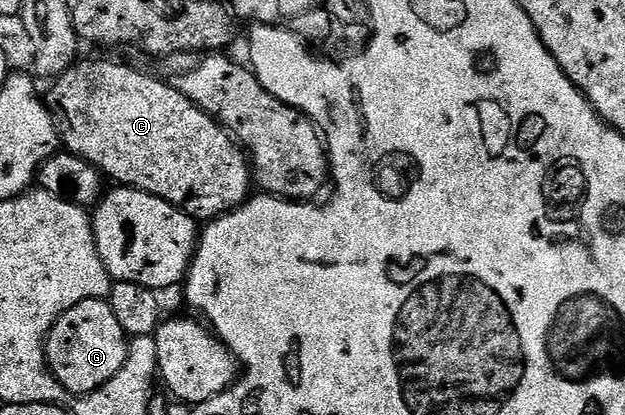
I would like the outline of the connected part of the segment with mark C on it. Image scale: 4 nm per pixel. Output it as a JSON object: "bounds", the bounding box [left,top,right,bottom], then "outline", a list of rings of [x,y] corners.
{"bounds":[47,63,251,221],"outline":[[[83,63],[52,80],[53,88],[47,94],[49,113],[68,154],[87,160],[102,176],[110,175],[114,184],[151,193],[201,221],[233,211],[250,198],[251,164],[244,150],[216,119],[196,107],[183,92],[121,63]]]}

